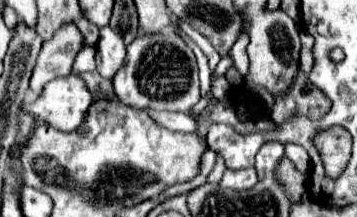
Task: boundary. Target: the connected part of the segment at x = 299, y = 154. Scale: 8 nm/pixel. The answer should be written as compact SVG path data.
M287 144L285 147L285 155L292 161L295 167L302 171L308 172L311 168L311 161L307 151L300 145Z

